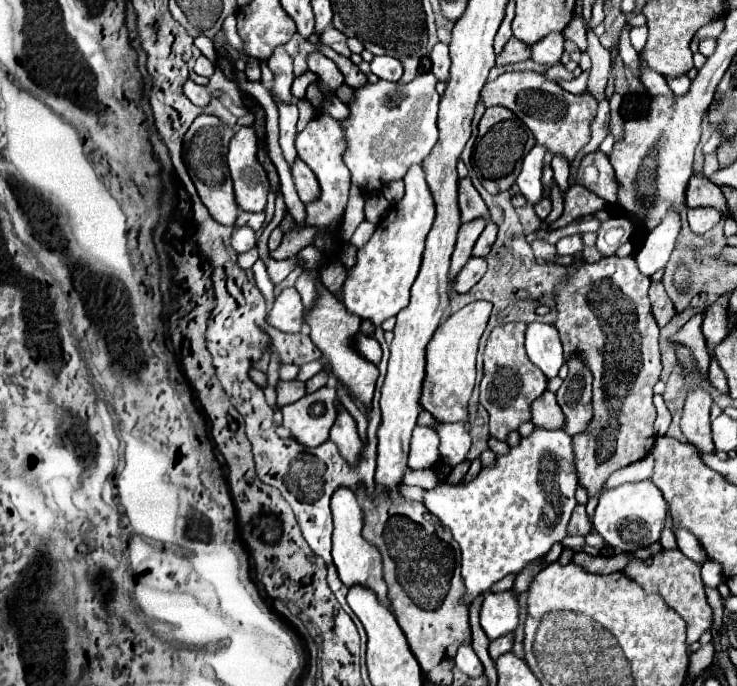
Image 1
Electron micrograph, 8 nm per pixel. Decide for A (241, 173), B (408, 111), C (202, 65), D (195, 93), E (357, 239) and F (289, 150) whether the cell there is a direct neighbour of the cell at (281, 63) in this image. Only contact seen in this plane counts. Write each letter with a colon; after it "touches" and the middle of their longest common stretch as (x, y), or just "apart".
A: apart
B: apart
C: apart
D: apart
E: apart
F: touches (284, 102)

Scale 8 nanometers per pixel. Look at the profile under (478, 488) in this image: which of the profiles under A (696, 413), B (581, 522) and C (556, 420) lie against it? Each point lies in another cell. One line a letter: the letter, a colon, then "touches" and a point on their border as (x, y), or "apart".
A: apart
B: touches (569, 519)
C: touches (549, 429)

